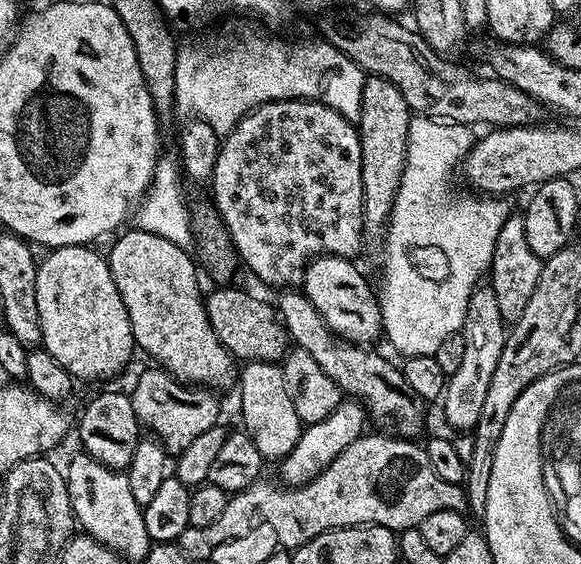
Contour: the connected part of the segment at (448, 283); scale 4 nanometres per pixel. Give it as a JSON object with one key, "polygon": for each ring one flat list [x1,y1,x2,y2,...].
{"polygon":[[413,116,409,120,407,160,383,235,385,259,381,262,379,289,384,341,389,341,405,358,432,355,447,336,460,331,473,291,488,275,499,228,503,228,511,213,511,207,505,203,508,201,500,197,464,194,453,187,453,173,456,170,458,173,459,160,469,155,475,141,475,134,469,130,472,129,468,125,436,118]]}

